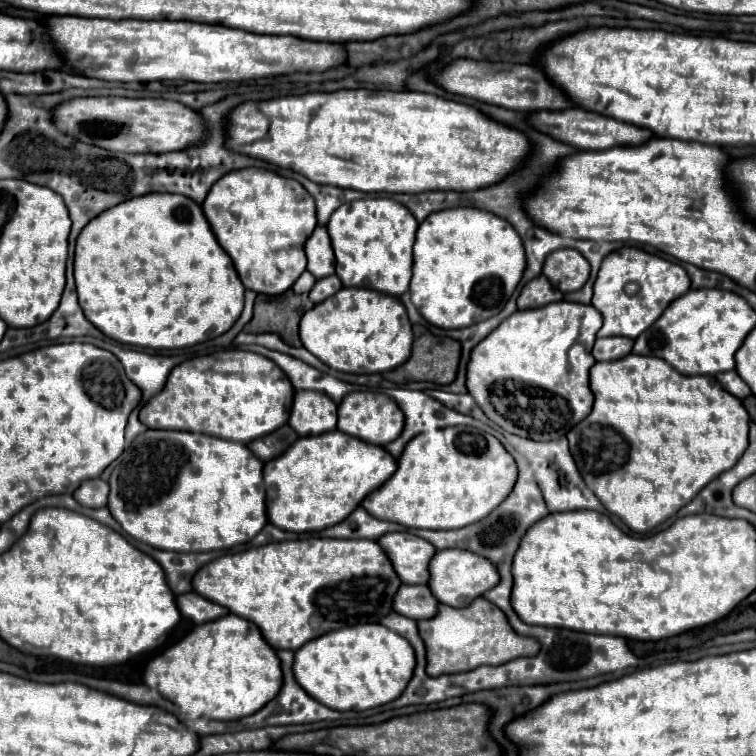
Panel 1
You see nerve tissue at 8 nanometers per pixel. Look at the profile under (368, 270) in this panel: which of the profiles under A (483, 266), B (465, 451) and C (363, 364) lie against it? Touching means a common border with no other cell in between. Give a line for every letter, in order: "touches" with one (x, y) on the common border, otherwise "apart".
A: touches (412, 256)
B: apart
C: touches (372, 289)

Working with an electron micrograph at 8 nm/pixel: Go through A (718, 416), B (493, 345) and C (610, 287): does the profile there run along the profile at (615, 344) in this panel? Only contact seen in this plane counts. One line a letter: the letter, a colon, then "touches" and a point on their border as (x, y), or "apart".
A: touches (614, 359)
B: touches (592, 349)
C: touches (615, 335)

